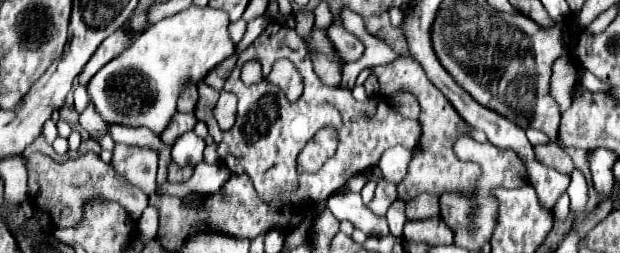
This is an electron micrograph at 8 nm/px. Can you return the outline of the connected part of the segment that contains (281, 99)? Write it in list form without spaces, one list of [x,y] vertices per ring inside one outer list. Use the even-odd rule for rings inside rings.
[[[276,21],[270,23],[268,29],[238,55],[238,67],[226,79],[224,91],[230,91],[238,97],[238,119],[230,131],[220,131],[212,113],[212,107],[218,101],[218,91],[206,83],[198,85],[198,103],[194,115],[208,125],[208,131],[216,143],[220,165],[228,167],[232,175],[246,173],[260,199],[280,199],[290,203],[324,201],[334,191],[342,189],[350,177],[366,173],[368,167],[376,167],[378,159],[388,147],[416,147],[422,133],[420,123],[416,119],[402,117],[382,93],[372,95],[362,103],[352,97],[350,89],[326,87],[314,75],[312,63],[306,55],[306,43],[296,35],[296,31]],[[286,43],[290,43],[290,59],[304,77],[304,95],[294,103],[288,101],[280,89],[272,89],[272,83],[268,81],[272,65],[286,55]],[[248,59],[256,59],[262,67],[262,81],[256,85],[244,85],[240,79],[240,69]],[[326,125],[338,129],[340,145],[336,155],[328,159],[316,173],[298,173],[298,153]]]

